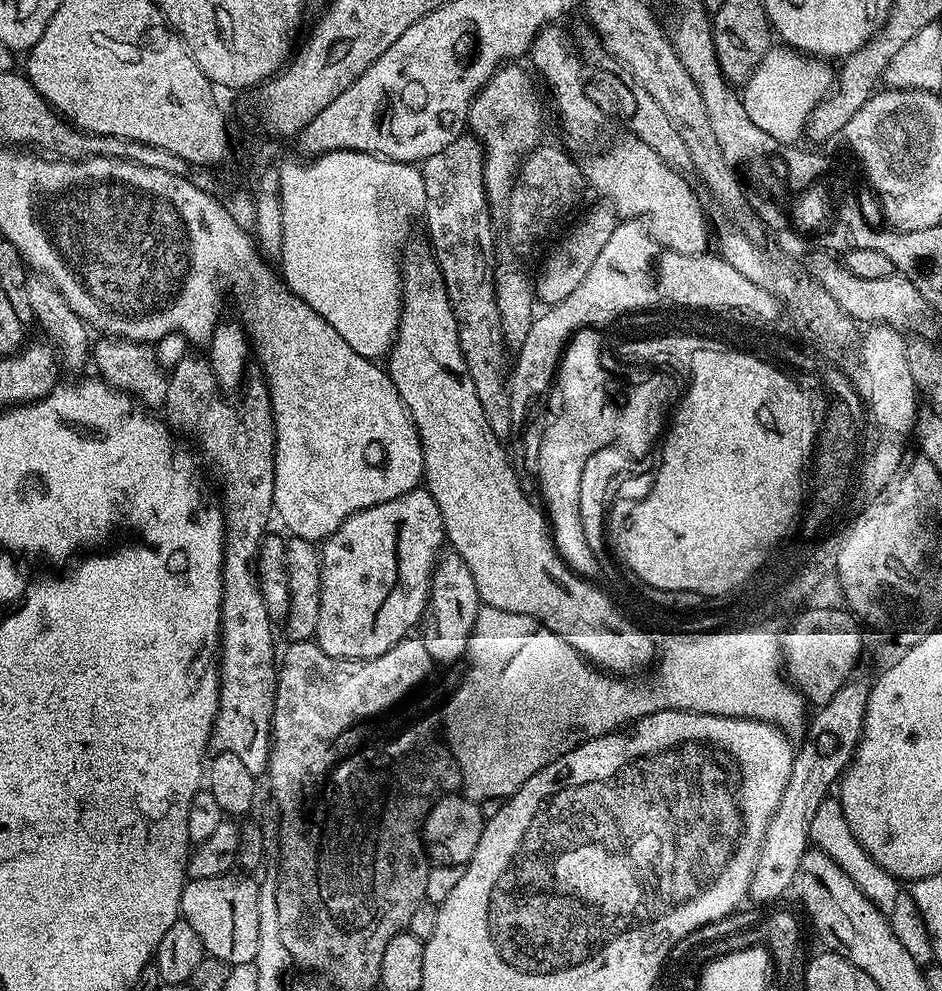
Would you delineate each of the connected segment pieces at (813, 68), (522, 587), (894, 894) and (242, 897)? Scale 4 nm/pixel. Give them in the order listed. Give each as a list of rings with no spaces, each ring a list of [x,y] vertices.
[[[772,46],[762,58],[756,69],[752,71],[752,77],[743,85],[742,92],[746,97],[750,122],[762,126],[762,130],[771,132],[775,140],[792,142],[796,135],[803,137],[808,126],[810,114],[816,105],[832,91],[834,87],[834,68],[831,63],[820,58],[809,58],[787,46]]]
[[[427,243],[414,244],[402,256],[400,329],[396,331],[392,351],[386,357],[386,371],[420,435],[424,455],[422,484],[428,489],[434,502],[438,502],[444,534],[451,551],[458,553],[462,562],[470,566],[470,574],[474,574],[474,586],[478,586],[483,607],[534,618],[539,624],[561,636],[597,669],[609,674],[642,671],[658,656],[658,644],[652,641],[653,633],[636,628],[626,618],[622,618],[611,600],[604,600],[600,592],[592,592],[592,588],[585,587],[580,580],[576,580],[556,553],[547,515],[541,511],[535,499],[528,500],[511,462],[508,461],[507,450],[500,445],[503,444],[501,437],[494,430],[490,430],[486,422],[482,402],[478,402],[474,381],[470,378],[466,362],[462,358],[462,346],[458,342],[458,322],[454,318],[452,303],[446,294],[446,282],[442,278],[436,257]]]
[[[829,796],[819,804],[814,818],[811,819],[808,837],[815,849],[834,858],[838,862],[838,866],[842,866],[842,870],[846,871],[854,884],[870,898],[877,909],[885,914],[889,914],[893,910],[900,895],[899,881],[889,872],[877,866],[874,860],[865,853],[864,848],[854,838],[853,831],[850,830],[849,823],[846,822],[845,815],[842,814],[841,804],[837,797]]]
[[[225,874],[189,879],[182,890],[180,915],[202,938],[205,953],[227,964],[251,964],[258,949],[258,894],[260,886],[248,874]]]

